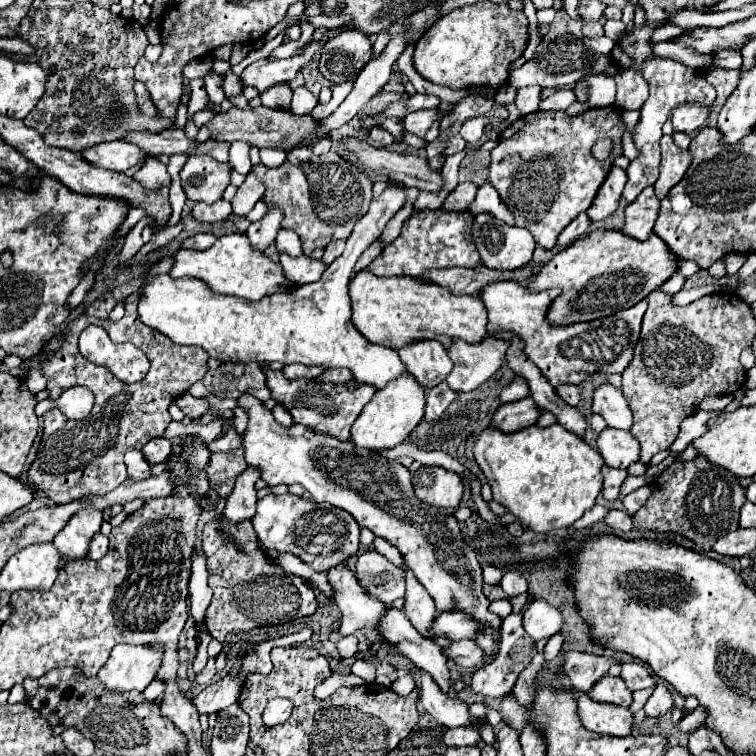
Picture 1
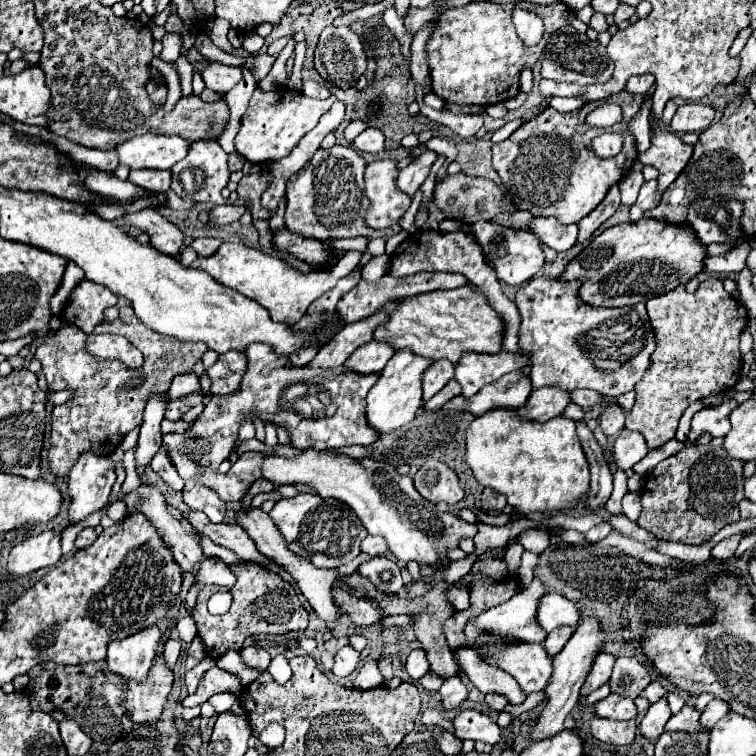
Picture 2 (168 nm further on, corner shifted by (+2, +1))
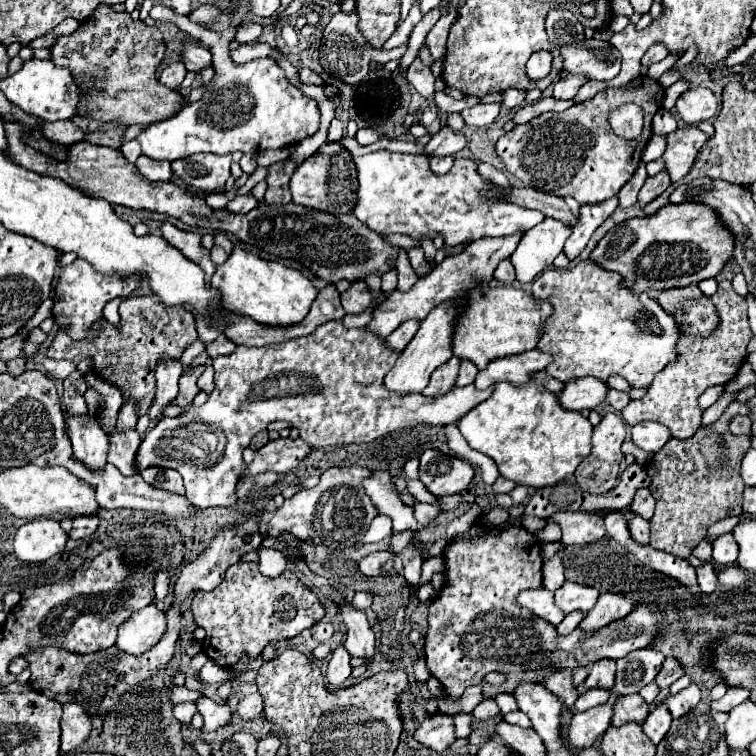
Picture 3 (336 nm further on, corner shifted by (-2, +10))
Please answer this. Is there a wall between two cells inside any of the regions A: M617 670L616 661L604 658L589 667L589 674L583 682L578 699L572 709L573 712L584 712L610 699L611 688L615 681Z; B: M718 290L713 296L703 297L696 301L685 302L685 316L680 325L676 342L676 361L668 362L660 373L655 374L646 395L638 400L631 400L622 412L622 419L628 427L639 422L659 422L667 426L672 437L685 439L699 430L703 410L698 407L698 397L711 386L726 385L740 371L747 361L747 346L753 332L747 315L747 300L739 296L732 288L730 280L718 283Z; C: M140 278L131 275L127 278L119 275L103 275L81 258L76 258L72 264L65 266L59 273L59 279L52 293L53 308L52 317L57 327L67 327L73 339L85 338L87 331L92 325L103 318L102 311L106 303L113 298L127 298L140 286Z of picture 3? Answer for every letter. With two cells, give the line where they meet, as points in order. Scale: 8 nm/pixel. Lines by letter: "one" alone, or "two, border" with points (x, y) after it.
A: two, border (610, 689), (606, 687), (591, 687), (582, 690)
B: two, border (709, 297), (717, 314), (715, 328), (707, 334), (688, 333), (680, 330)
C: one

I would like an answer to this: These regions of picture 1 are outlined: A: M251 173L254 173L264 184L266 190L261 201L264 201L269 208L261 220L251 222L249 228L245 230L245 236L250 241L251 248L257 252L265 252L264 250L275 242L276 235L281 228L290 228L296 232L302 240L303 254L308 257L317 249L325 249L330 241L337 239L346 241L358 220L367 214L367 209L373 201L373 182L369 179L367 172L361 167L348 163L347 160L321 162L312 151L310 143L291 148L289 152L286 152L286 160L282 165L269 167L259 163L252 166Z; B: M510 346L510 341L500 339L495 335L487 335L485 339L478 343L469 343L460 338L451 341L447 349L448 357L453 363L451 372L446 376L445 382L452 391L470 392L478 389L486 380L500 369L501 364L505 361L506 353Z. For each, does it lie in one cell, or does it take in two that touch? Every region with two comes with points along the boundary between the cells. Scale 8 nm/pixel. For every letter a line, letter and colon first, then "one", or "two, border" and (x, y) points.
A: two, border (269, 208), (274, 206), (282, 213), (281, 227)
B: one

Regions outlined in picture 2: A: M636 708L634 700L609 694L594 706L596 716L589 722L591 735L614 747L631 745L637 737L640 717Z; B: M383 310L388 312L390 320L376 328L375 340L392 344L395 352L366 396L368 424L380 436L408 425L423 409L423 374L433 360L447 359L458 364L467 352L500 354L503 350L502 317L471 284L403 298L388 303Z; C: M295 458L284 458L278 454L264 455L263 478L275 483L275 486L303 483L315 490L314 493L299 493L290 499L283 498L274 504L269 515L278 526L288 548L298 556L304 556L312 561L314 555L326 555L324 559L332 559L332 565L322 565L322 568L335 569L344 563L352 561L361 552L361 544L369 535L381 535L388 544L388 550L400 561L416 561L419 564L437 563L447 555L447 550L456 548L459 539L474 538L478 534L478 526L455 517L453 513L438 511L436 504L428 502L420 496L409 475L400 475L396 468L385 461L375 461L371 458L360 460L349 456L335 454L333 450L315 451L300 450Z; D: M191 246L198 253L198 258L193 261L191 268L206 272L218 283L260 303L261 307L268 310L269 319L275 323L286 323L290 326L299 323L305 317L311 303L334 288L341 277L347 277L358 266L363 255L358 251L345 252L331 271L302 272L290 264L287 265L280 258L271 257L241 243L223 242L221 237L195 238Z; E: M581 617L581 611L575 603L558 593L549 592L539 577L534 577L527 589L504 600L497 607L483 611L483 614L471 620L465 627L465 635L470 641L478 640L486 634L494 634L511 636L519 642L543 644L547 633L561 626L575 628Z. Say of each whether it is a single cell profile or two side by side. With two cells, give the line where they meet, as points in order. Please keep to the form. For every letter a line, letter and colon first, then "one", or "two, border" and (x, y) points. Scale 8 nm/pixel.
A: two, border (596, 716), (609, 718), (613, 721), (626, 721), (628, 719), (637, 721)
B: two, border (395, 350), (397, 348), (409, 348), (421, 356), (433, 359)
C: two, border (315, 492), (324, 497), (333, 497), (345, 502), (369, 533)
D: two, border (223, 242), (213, 254), (206, 257), (198, 256)
E: two, border (549, 592), (539, 601), (536, 609), (537, 623), (546, 634)

